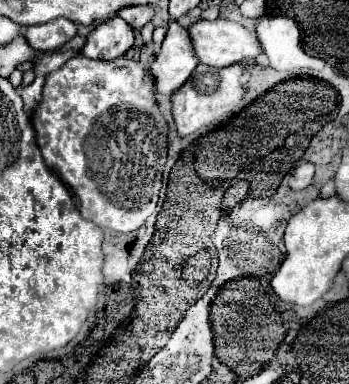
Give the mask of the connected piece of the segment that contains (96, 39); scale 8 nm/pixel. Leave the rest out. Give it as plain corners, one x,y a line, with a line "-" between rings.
112,17
100,23
82,47
82,55
90,59
114,61
122,57
134,45
134,31
122,17

